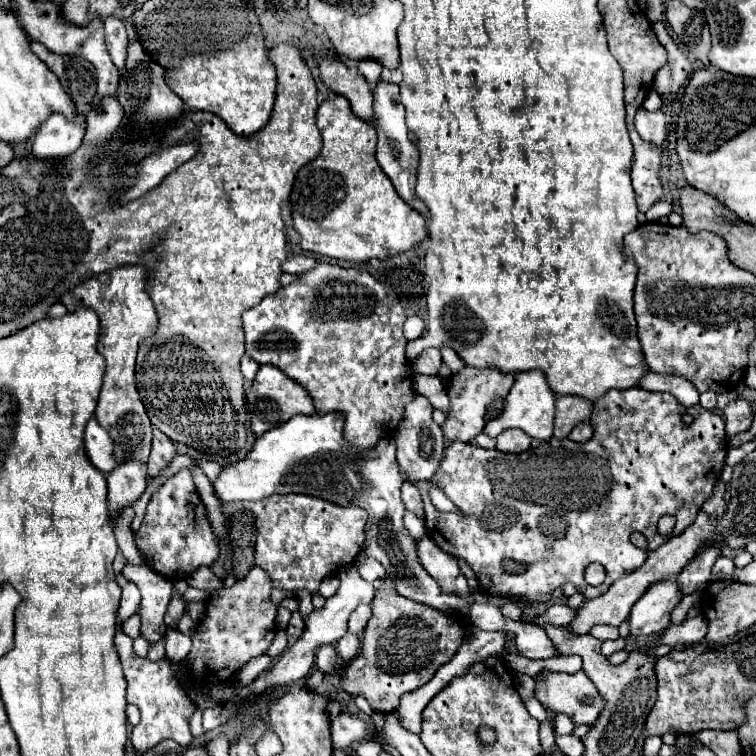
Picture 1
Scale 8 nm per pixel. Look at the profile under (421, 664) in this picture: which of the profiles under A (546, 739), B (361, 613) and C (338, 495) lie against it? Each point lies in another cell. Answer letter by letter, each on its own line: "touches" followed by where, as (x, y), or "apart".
A: apart
B: touches (368, 619)
C: touches (415, 600)

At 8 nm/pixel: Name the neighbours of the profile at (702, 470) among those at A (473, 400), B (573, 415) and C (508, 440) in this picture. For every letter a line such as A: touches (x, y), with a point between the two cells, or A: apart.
A: touches (459, 441)
B: touches (593, 410)
C: touches (512, 451)

